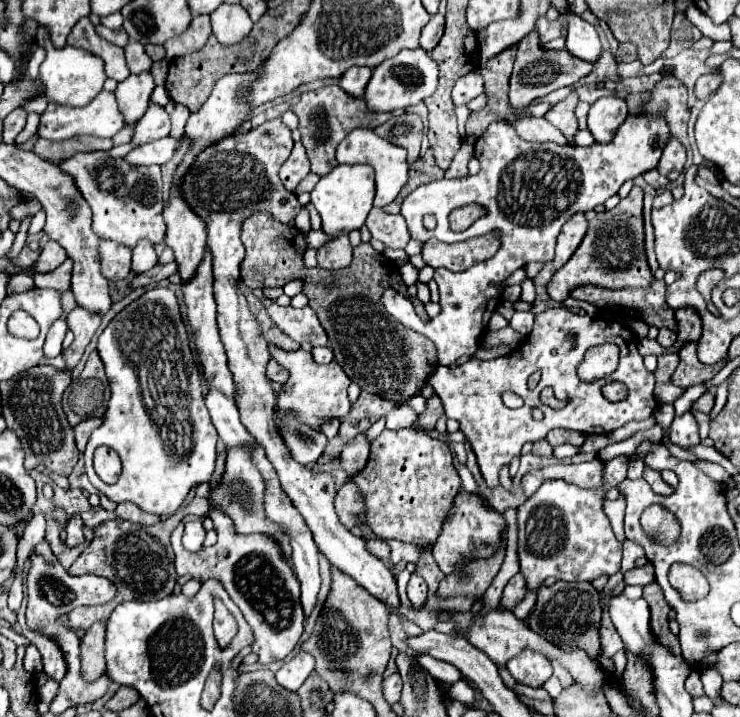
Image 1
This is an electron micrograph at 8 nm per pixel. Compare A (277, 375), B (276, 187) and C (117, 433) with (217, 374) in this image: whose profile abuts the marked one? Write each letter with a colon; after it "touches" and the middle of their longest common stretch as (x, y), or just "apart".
A: apart
B: touches (217, 325)
C: touches (201, 373)

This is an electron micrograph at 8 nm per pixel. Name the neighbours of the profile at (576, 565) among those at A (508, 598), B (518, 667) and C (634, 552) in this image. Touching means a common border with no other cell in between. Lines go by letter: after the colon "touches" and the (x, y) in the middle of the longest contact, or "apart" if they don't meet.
A: touches (525, 580)
B: apart
C: touches (621, 555)

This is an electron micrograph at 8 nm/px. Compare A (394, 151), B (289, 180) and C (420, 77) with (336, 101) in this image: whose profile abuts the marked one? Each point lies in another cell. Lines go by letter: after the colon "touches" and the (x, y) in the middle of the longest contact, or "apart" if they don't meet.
A: touches (342, 140)
B: touches (306, 155)
C: touches (365, 102)

